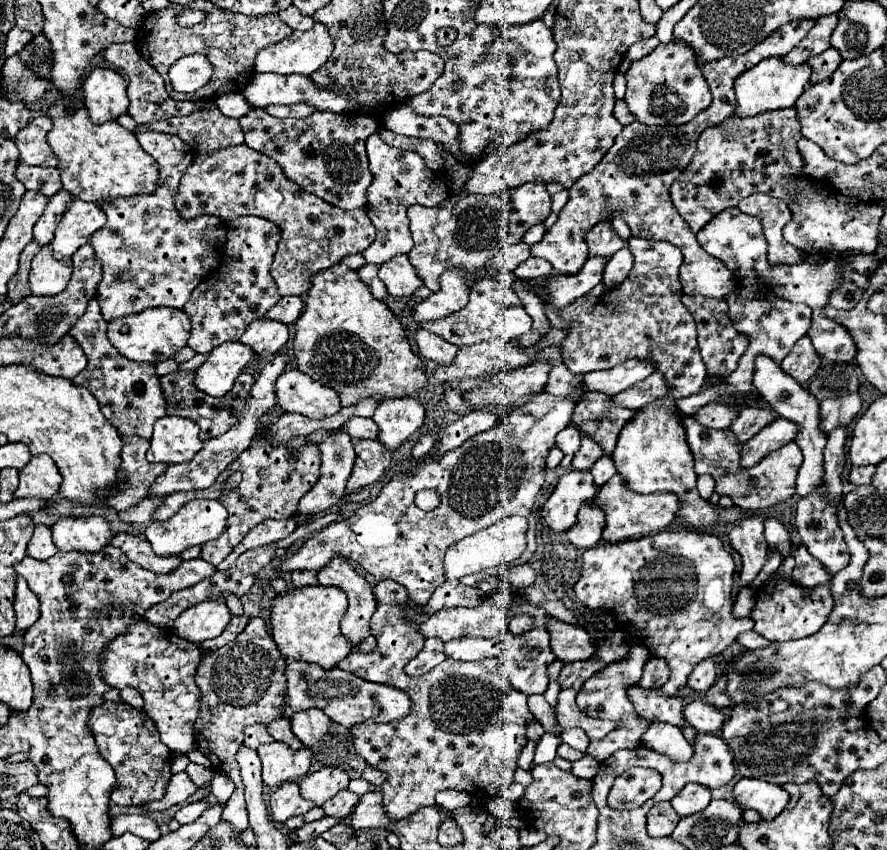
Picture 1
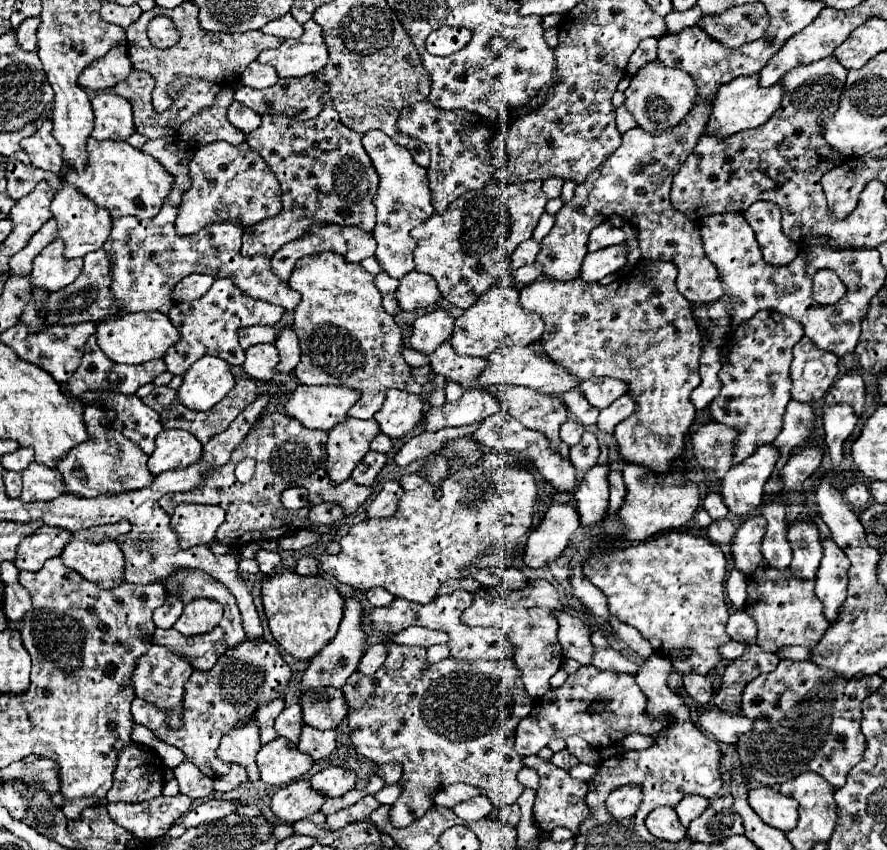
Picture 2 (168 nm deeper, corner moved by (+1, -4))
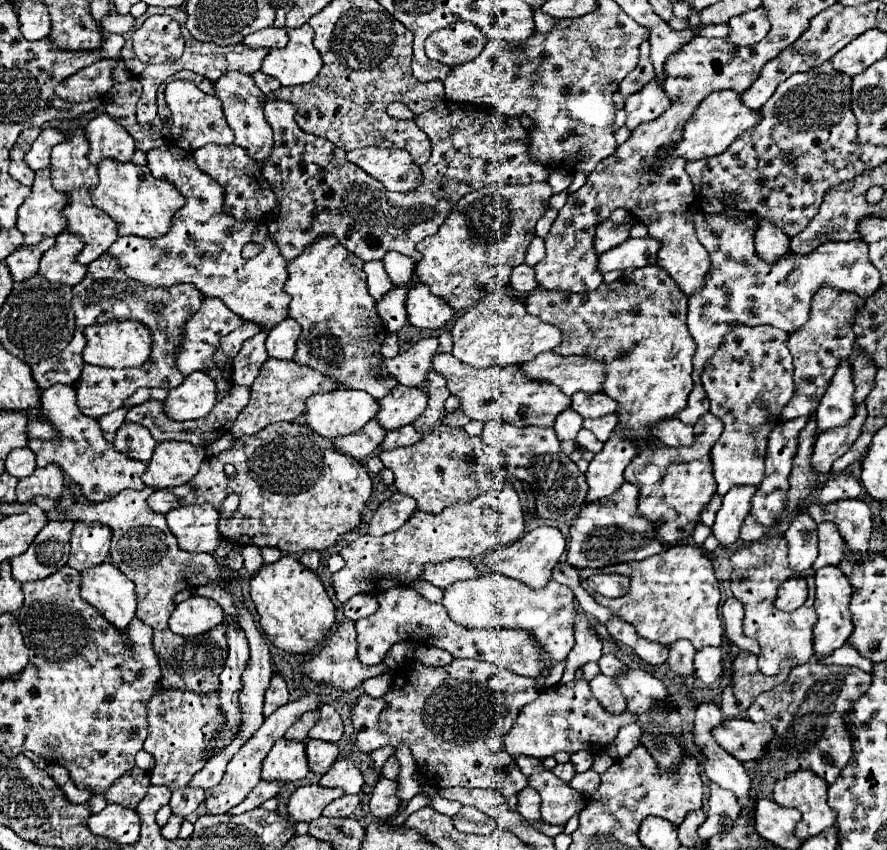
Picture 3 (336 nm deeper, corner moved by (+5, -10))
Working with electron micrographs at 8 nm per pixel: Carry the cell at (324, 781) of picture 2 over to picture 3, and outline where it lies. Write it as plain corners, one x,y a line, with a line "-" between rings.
338,759
322,777
320,777
320,785
322,787
340,787
346,795
350,793
358,793
364,785
362,773
360,769
346,761
346,759

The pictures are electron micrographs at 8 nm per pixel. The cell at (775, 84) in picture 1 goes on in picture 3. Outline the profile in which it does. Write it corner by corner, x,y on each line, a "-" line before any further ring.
736,91
712,93
700,103
700,107
692,115
692,119
686,123
682,141
660,151
660,155
662,157
666,157
666,155
684,157
684,159
692,159
692,161
720,155
722,151
726,151
734,143
734,139
738,139
742,133
756,127
756,123
760,123
760,119
762,119
760,109
748,109
742,103
742,93
736,93

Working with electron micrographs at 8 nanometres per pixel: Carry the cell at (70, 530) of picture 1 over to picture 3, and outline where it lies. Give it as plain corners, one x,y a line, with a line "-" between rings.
106,561
80,571
80,595
120,629
136,615
134,583
114,563

